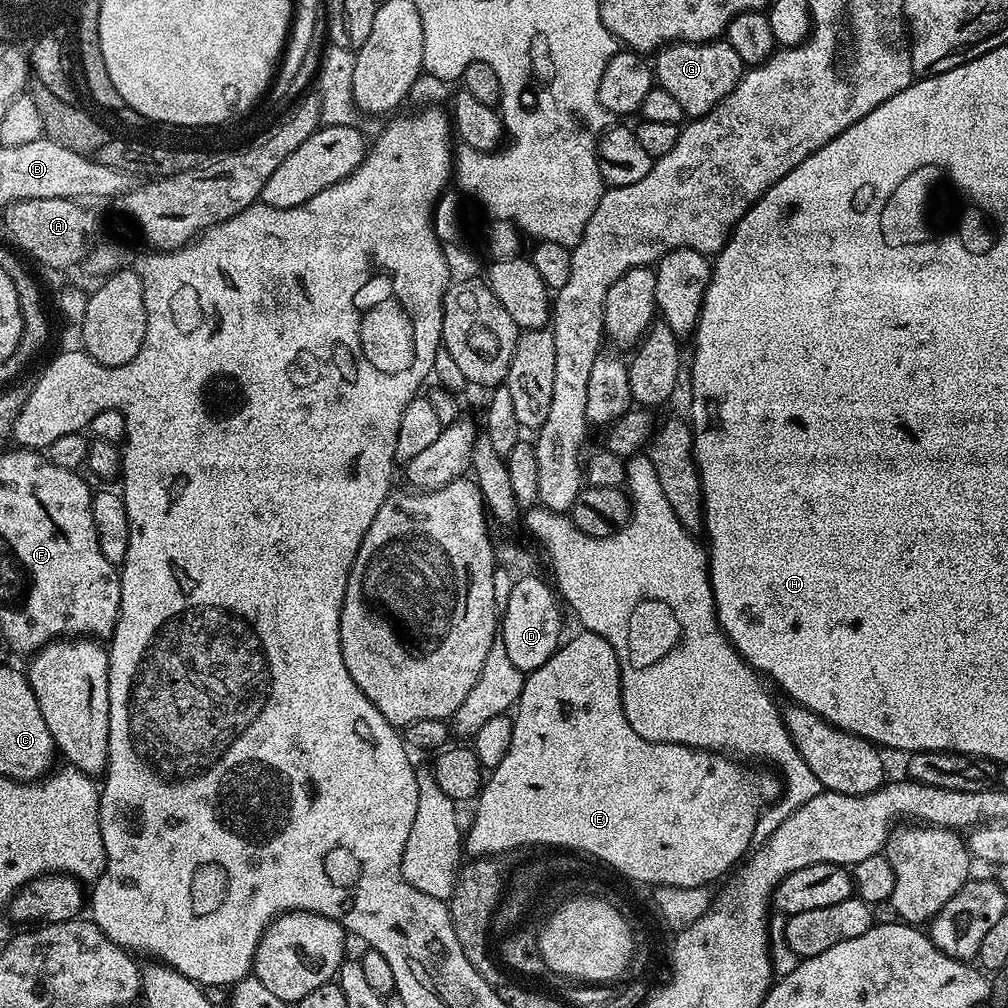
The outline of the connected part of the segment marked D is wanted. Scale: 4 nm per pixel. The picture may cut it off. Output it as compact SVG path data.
M536 576L519 577L515 583L516 592L509 590L508 604L502 609L498 636L504 643L510 662L514 662L518 670L527 674L533 672L538 666L542 666L542 662L552 657L562 643L562 635L560 636L561 601L550 584L550 589L548 589L547 582L539 580Z

